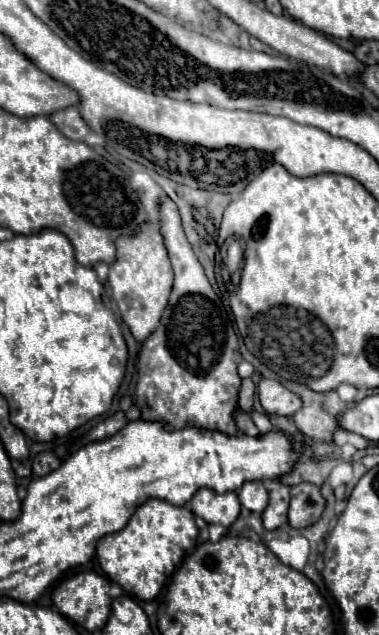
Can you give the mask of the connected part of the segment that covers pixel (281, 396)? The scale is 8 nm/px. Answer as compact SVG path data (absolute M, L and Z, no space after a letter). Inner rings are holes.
M261 379L257 385L259 401L267 413L275 415L291 415L301 409L301 399L283 387L277 379Z

